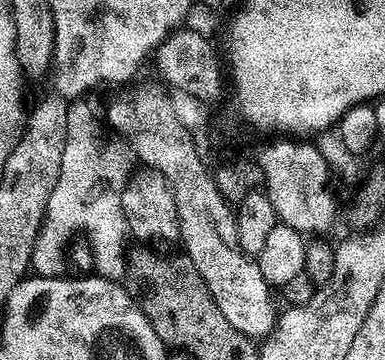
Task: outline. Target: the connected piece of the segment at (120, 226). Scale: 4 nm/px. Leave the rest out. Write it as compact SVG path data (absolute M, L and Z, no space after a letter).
M110 143L102 147L102 151L90 151L90 147L86 147L90 159L78 159L78 163L74 163L74 175L60 175L30 258L34 275L61 276L66 267L66 250L74 235L83 231L90 242L93 270L103 279L118 281L125 276L128 247L118 242L127 238L128 228L122 208L122 188L116 183L114 187L114 151Z

